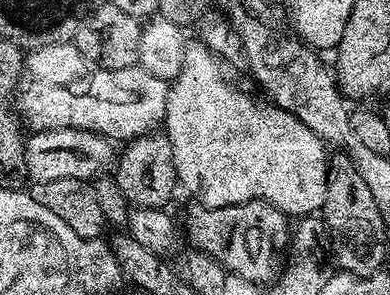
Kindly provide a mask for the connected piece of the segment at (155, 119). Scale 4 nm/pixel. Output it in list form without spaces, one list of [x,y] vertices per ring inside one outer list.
[[[64,41],[28,50],[25,57],[25,73],[27,80],[19,93],[19,117],[26,126],[30,125],[30,130],[82,129],[107,137],[113,143],[128,143],[134,137],[142,137],[164,122],[169,85],[163,79],[155,79],[155,75],[137,65],[126,69],[90,67],[76,44]]]

